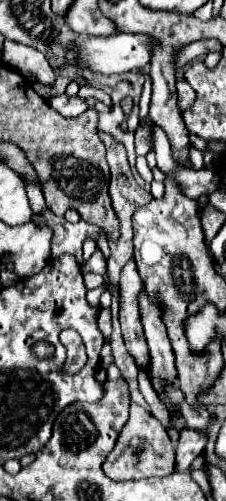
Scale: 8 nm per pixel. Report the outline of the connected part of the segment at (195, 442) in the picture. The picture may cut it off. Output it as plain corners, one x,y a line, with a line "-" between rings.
186,431
180,433
178,447
176,447
176,471
188,471
192,461
204,451
206,435
198,431

